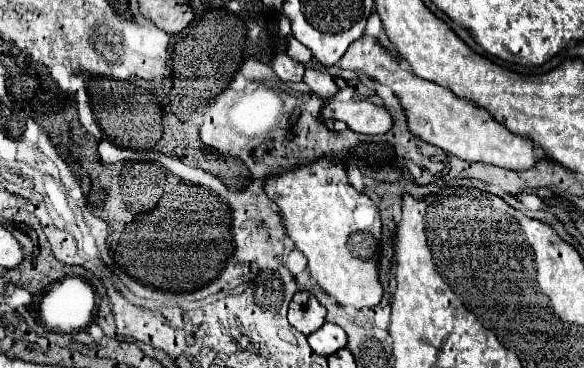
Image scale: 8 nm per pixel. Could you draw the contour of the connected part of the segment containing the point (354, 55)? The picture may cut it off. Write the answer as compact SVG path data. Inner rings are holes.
M362 35L358 41L354 41L354 45L350 45L350 49L342 55L340 65L342 69L362 71L380 85L390 87L392 93L400 99L408 129L420 139L444 149L450 155L456 155L464 161L490 163L512 171L530 169L540 159L538 149L534 149L528 137L510 133L502 123L494 121L488 111L472 105L470 101L458 99L450 89L404 71L398 65L398 59L370 35Z

